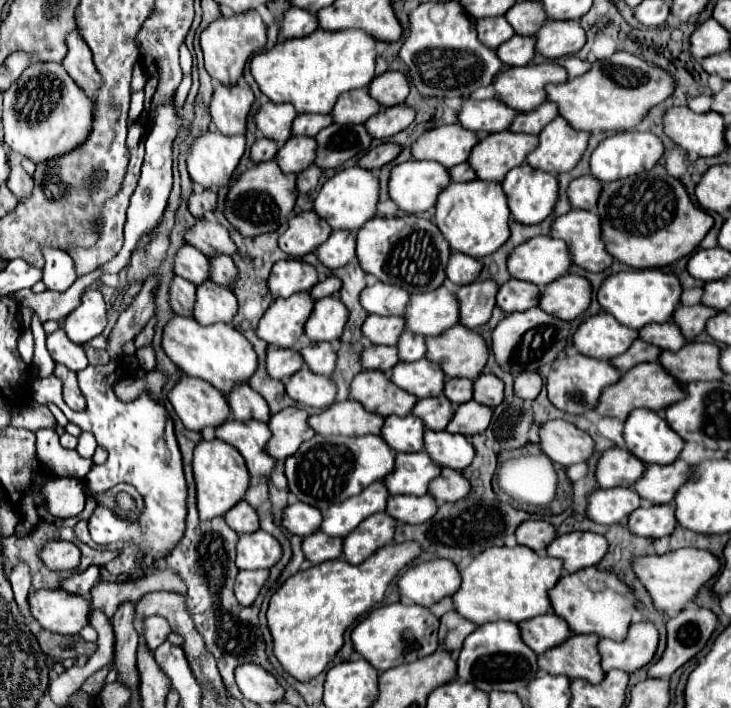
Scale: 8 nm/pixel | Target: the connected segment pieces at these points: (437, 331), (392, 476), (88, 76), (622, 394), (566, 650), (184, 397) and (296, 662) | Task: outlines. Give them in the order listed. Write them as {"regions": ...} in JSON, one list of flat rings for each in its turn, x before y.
{"regions":[[[445,287,435,289,433,293,419,293,411,295,409,303,403,313,405,329,417,335,441,335,445,329,449,329,453,323,457,323,457,299,453,293,449,293]],[[425,451,397,453,395,467,383,481,391,495,425,495,429,481,437,477,439,471]],[[73,29,65,37,65,45,67,45,67,55,63,59,65,71,89,95,89,99,93,99,93,93,97,93,97,89,101,87,101,75,93,65,89,45,85,45,77,29]],[[641,363,641,365,635,365,633,369,629,369,625,375,621,375,621,379,617,383,603,389,595,411,601,417,615,417,619,421,625,421,627,415,637,407,661,411,661,409,669,407,671,403,677,403,681,397,685,397,683,385,677,383,669,373,665,373,659,363]],[[571,635,557,647,551,647,543,655,537,657,537,665,541,671,551,675,567,675,581,677,589,683,599,683,605,673,599,665,597,653,597,635]],[[181,373,179,381,167,393,169,403,191,431,201,431,203,427,217,427,229,419,229,407,225,405,225,395,213,385]],[[389,543,359,565,333,559,291,575,273,593,267,609,267,627,273,637,273,655,285,673,301,683,317,677,327,667,331,657,341,649,345,629,383,599,391,579,407,563,419,557,419,553,421,551,417,549,417,543]]]}

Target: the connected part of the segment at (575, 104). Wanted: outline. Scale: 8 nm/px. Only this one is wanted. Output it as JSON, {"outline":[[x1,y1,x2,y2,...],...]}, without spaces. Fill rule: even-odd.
{"outline":[[617,51,609,59,595,61,591,69,579,77,571,77,559,85,547,85,547,101,553,101,559,107,559,115,577,131,629,131,639,125,641,117,657,103,665,101,673,93,673,77,669,77,663,69,641,61,639,57]]}

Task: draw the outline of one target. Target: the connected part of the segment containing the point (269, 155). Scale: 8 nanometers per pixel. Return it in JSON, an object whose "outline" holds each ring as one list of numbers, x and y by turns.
{"outline":[[257,139,251,147,251,161,255,163,261,163,261,161,271,161,277,153,277,143,273,139]]}

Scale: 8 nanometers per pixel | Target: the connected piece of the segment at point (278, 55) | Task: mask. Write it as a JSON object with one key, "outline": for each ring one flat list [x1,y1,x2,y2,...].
{"outline":[[317,29,307,37,299,39,285,39,277,43,269,51,261,51,253,55,249,69,253,79,257,81,263,95,269,97,273,103,291,103,297,113,329,113,337,101,337,97,351,89,361,89,371,83,375,77,375,39,371,39,363,31,323,31]]}

